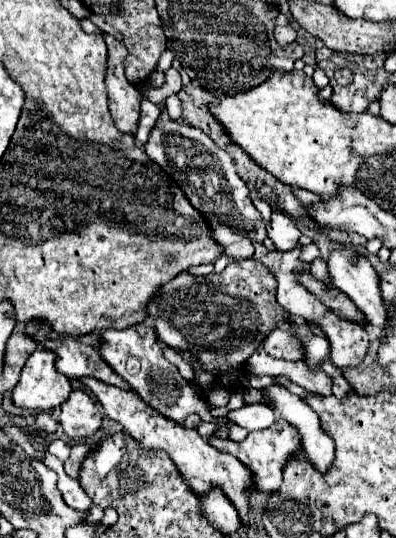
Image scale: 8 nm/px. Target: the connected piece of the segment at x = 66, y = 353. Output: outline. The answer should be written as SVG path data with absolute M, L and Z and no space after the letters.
M28 324L26 328L26 334L42 348L54 352L56 356L56 362L54 366L58 368L58 372L62 372L64 376L68 376L70 380L72 378L80 378L80 376L92 376L92 378L98 378L106 384L112 384L112 386L118 386L122 390L130 390L130 386L120 380L120 376L110 370L100 354L94 350L94 348L100 348L100 340L96 334L90 334L90 336L82 336L78 340L74 338L50 338L46 334L42 334L40 330L36 330L32 324Z

